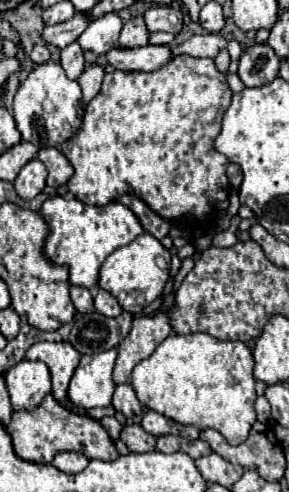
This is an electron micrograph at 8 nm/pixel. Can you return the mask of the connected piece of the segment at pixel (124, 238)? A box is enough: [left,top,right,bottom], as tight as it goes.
[41,196,143,288]

